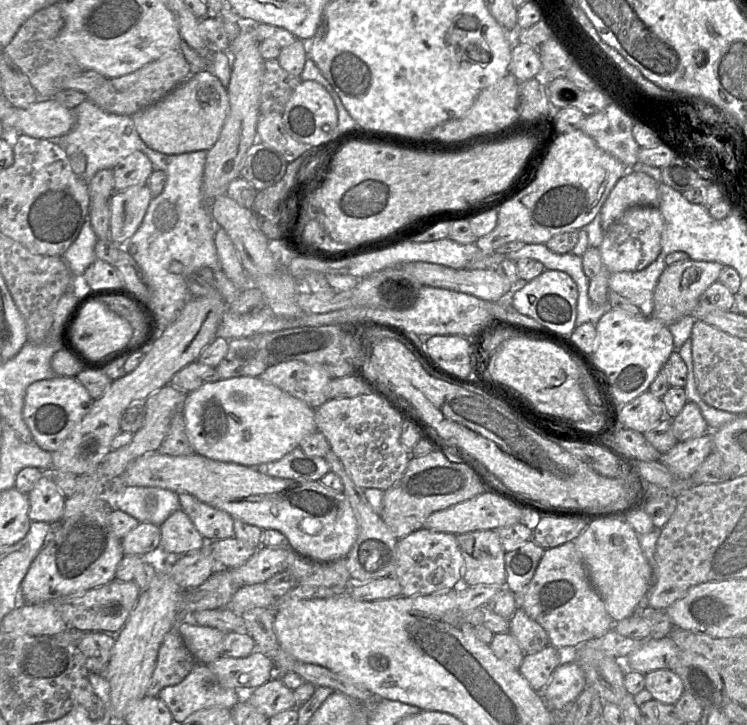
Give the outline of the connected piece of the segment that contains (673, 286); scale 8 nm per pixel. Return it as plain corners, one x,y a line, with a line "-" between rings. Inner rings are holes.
686,260
667,265
658,279
654,290
654,308
651,317
670,325
691,314
698,305
703,292
718,281
724,265
718,262

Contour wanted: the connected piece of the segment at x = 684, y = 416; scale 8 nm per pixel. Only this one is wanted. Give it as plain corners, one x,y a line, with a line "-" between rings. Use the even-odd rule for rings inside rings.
688,401
672,419
672,427
678,442
700,437
710,431
700,408
692,401

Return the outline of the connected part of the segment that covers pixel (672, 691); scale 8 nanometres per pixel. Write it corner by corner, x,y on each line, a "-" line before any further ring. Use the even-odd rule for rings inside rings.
658,669
646,673
645,688
651,693
652,699
673,705
685,690
682,679
670,669

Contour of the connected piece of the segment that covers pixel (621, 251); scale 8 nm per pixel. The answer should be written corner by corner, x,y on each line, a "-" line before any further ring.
629,207
608,227
599,247
602,269
589,281
588,295
593,302
608,302
609,278
612,273
640,271
656,260
661,251
663,224
658,207

